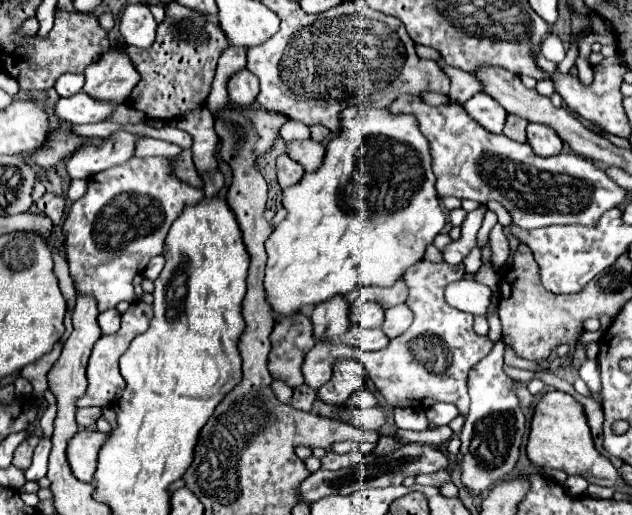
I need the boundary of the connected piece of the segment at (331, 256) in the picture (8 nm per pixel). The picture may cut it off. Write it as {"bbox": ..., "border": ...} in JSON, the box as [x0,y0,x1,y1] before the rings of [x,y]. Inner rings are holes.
{"bbox":[264,106,446,316],"border":[[[352,106],[346,108],[344,114],[340,114],[340,122],[342,122],[342,132],[338,138],[334,138],[328,146],[326,146],[326,156],[324,156],[324,166],[320,166],[318,172],[310,174],[306,172],[304,178],[300,180],[300,184],[294,184],[292,188],[284,190],[282,196],[282,204],[288,210],[288,216],[284,218],[284,222],[280,222],[274,232],[270,234],[270,238],[266,240],[266,252],[268,252],[268,264],[266,264],[266,278],[264,278],[264,288],[266,288],[266,300],[272,308],[274,314],[278,316],[294,316],[300,310],[308,310],[314,308],[334,296],[348,296],[350,292],[354,292],[358,286],[362,284],[372,284],[372,286],[392,286],[396,284],[402,274],[416,264],[422,256],[428,244],[432,244],[434,236],[444,228],[446,218],[444,212],[440,208],[440,200],[434,188],[434,174],[430,168],[430,152],[428,152],[428,140],[424,140],[424,136],[418,130],[418,122],[414,116],[410,114],[398,114],[392,116],[386,108],[376,110],[376,108],[362,108],[362,106]]]}

